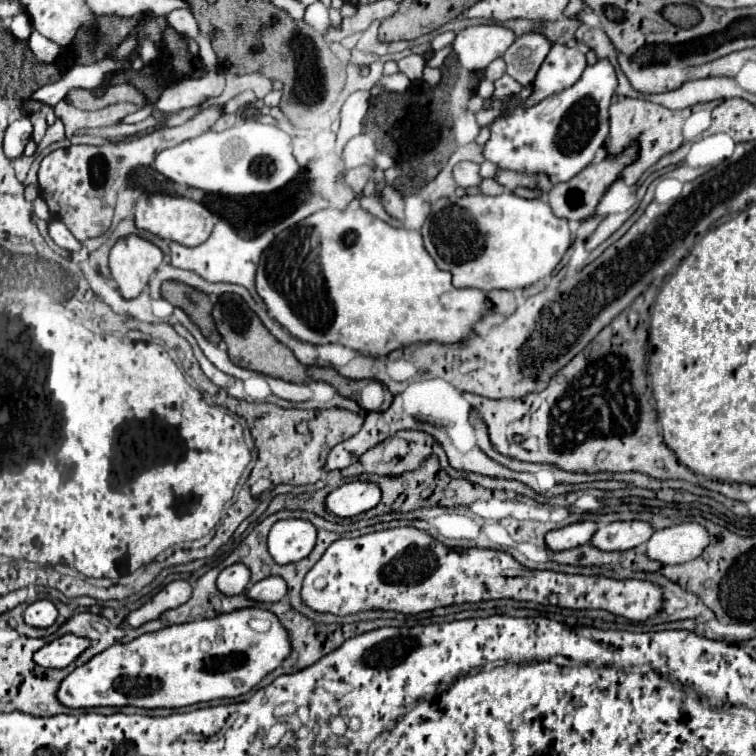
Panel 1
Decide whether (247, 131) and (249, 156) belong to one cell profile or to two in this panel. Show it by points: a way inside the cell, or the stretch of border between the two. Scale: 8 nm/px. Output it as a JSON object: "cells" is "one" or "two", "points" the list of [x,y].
{"cells":"one","points":[[253,144]]}

